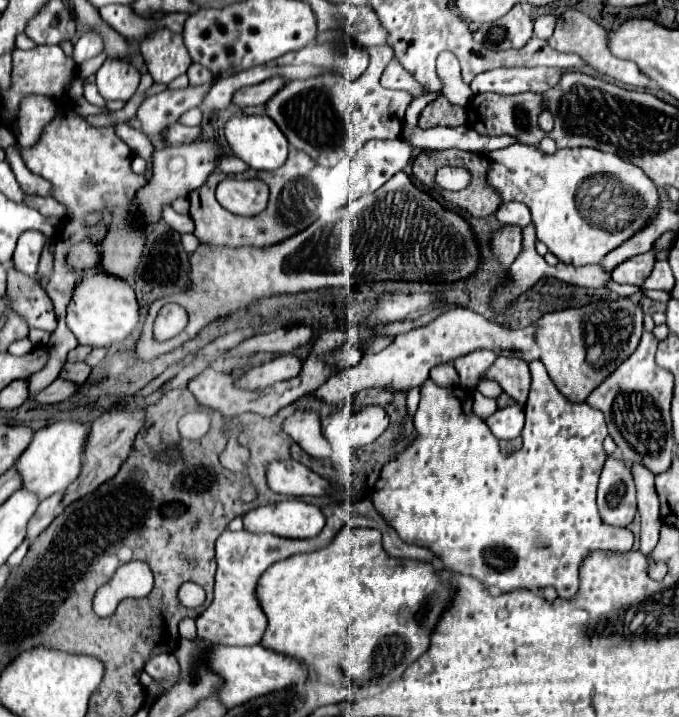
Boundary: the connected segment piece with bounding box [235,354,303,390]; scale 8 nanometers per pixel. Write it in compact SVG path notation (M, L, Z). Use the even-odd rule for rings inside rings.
M285 354L281 358L275 358L263 366L257 366L257 368L241 374L239 380L235 380L235 384L239 384L239 388L263 390L277 382L299 376L301 368L303 368L303 358L299 358L295 354Z

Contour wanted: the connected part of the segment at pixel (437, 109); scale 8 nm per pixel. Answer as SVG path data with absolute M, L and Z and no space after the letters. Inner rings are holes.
M439 96L435 102L431 102L419 116L419 126L421 128L433 128L433 126L463 126L467 120L465 108L451 104L445 100L445 96Z

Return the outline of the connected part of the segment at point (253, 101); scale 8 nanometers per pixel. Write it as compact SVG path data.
M271 78L267 82L255 84L255 86L247 86L247 88L239 88L239 92L235 92L233 96L233 104L237 106L257 106L257 104L265 104L273 94L277 94L281 88L285 86L283 78Z

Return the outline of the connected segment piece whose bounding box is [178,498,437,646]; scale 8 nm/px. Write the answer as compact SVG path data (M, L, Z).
M369 498L363 500L363 504L353 504L349 510L345 510L341 504L327 504L323 506L323 514L327 516L325 528L321 530L319 536L309 538L309 540L291 540L291 538L279 538L279 536L267 536L267 534L251 534L251 532L229 532L225 530L217 538L217 578L215 578L215 596L209 606L197 620L192 618L183 619L178 627L181 638L207 640L213 644L223 644L223 646L251 646L259 644L267 626L265 614L255 598L255 588L257 580L261 574L275 562L291 558L295 554L307 554L325 548L343 526L369 526L377 528L383 534L383 548L389 556L395 558L411 558L411 560L423 560L423 562L433 562L437 556L429 552L427 548L421 546L407 546L403 540L389 528L383 518L375 512L373 504Z

